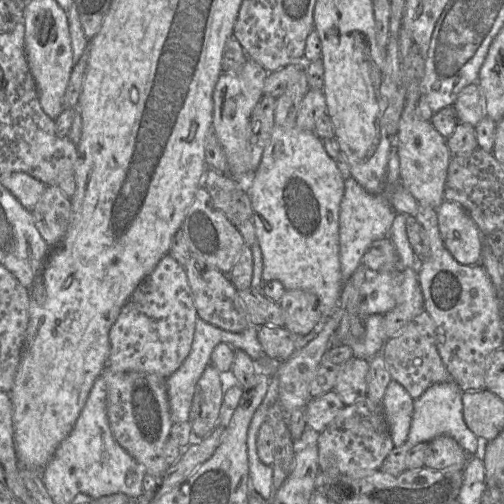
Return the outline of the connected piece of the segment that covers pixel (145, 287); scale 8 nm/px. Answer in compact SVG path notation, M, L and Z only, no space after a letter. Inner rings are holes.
M170 254L139 283L109 330L106 367L118 372L145 372L170 377L188 356L197 311L186 271Z

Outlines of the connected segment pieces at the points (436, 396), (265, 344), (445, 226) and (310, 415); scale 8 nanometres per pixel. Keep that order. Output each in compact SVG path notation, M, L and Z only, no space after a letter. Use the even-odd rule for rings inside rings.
M454 380L441 382L430 386L419 398L414 400L413 414L407 441L409 448L427 442L437 436L447 435L457 441L469 456L478 450L478 437L467 427L463 418L463 391Z
M260 326L257 331L257 338L263 348L265 355L280 362L288 360L296 352L295 342L297 337L303 336L297 336L289 332L286 328L279 326Z
M444 201L437 209L443 243L457 262L481 265L483 234L466 210L456 202Z
M335 390L310 399L305 407L305 420L308 427L318 434L328 426L345 407Z

